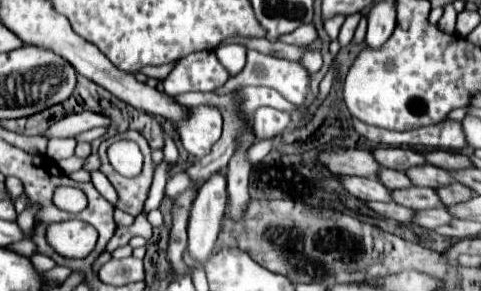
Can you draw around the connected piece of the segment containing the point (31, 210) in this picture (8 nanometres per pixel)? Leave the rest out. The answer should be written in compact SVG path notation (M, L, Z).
M39 205L26 208L17 218L17 223L24 233L28 234L34 227L34 216L40 209Z

